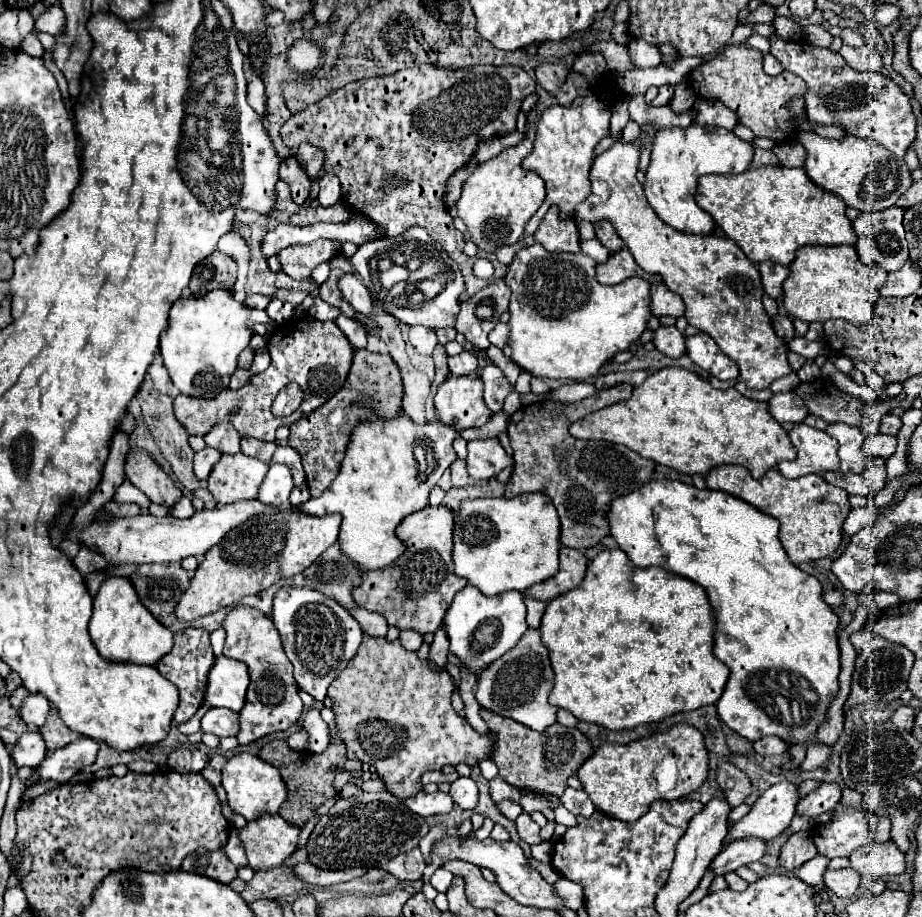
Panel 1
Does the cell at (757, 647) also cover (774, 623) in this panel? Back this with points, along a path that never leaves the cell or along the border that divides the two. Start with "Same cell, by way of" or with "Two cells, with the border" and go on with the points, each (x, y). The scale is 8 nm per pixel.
Same cell, by way of (766, 635)

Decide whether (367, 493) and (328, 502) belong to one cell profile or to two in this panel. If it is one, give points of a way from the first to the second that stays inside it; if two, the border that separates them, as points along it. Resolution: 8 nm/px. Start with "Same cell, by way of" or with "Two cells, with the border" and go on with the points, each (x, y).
Same cell, by way of (347, 496)

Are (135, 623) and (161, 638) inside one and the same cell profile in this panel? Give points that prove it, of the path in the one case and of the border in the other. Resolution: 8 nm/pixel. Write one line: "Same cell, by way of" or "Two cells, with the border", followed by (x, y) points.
Same cell, by way of (144, 640)

